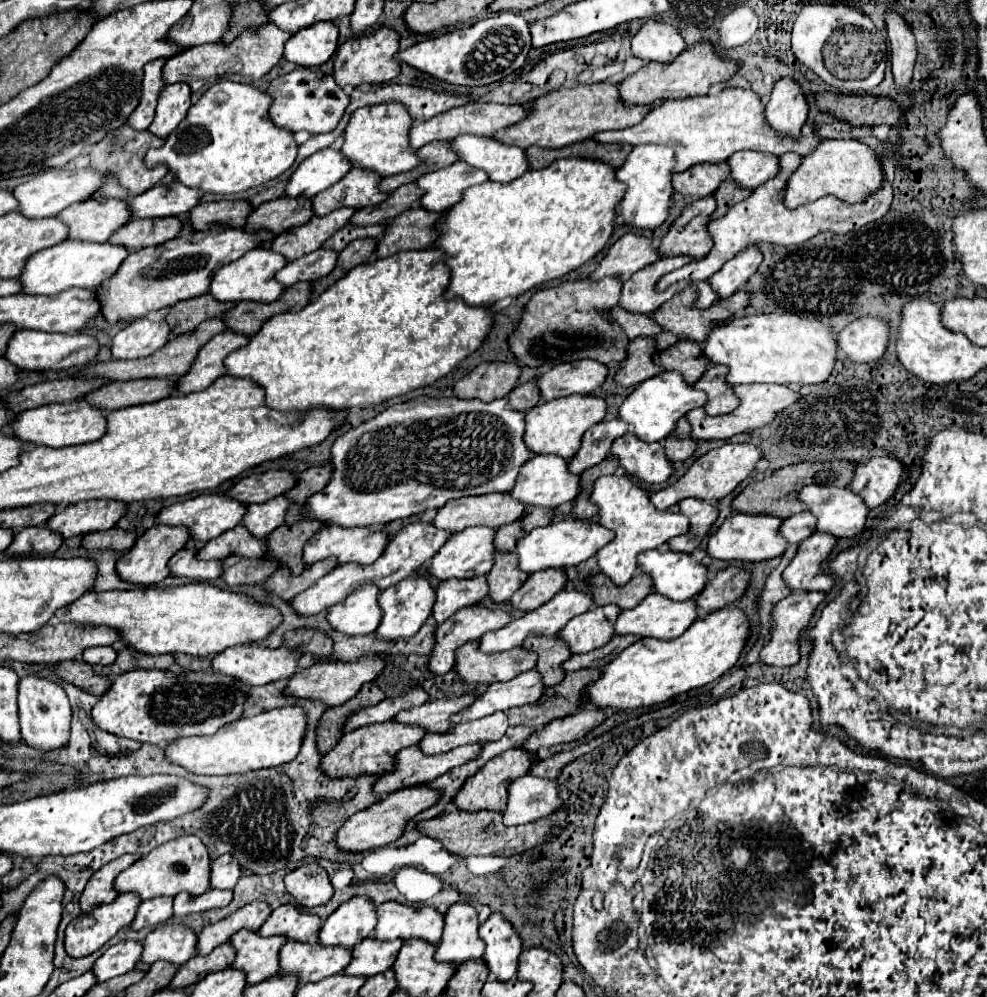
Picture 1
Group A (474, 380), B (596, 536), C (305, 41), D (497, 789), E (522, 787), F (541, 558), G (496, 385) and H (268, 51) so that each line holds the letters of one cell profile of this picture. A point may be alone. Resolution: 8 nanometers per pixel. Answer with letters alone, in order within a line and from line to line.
A G
B F
C
D
E
H

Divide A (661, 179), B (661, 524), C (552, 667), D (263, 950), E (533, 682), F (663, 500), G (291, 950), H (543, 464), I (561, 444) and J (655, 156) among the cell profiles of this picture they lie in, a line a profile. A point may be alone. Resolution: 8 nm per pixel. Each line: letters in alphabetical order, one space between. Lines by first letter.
A J
B
C
D
E
F
G
H
I

